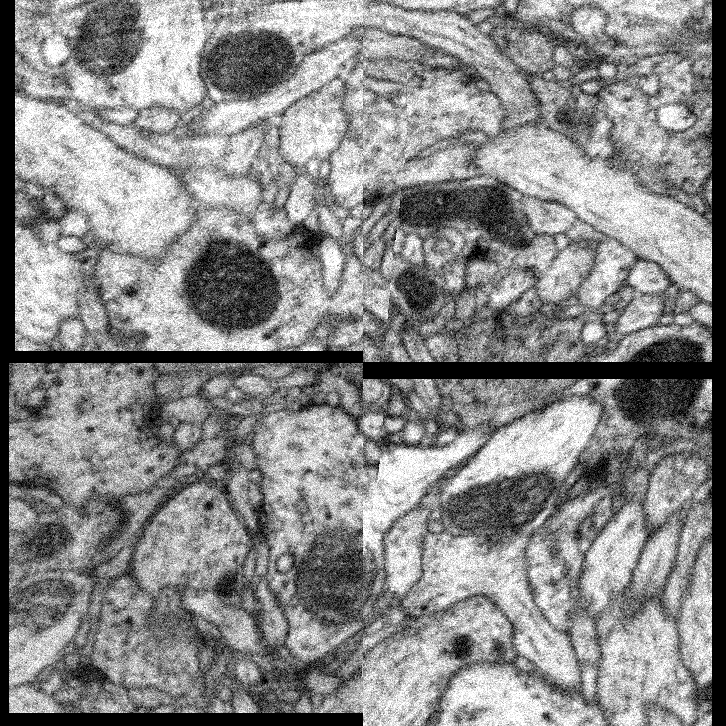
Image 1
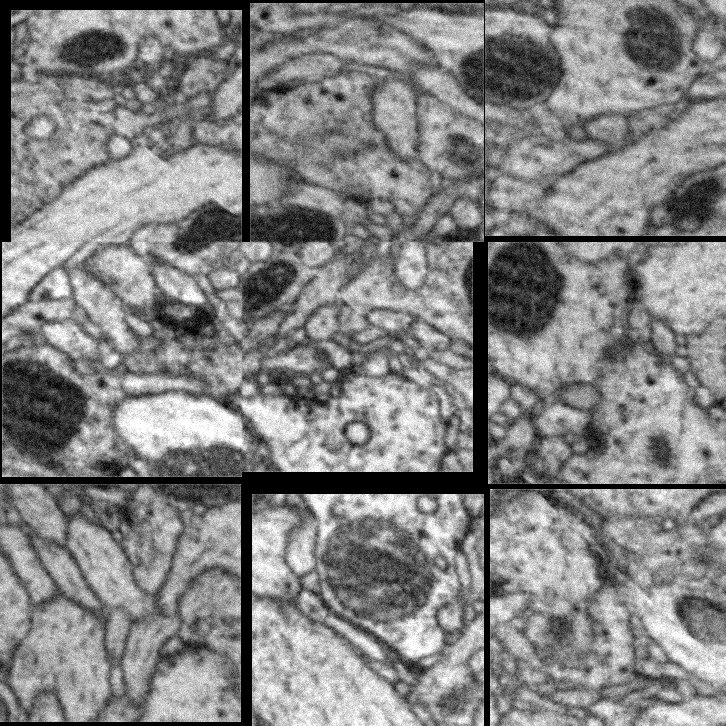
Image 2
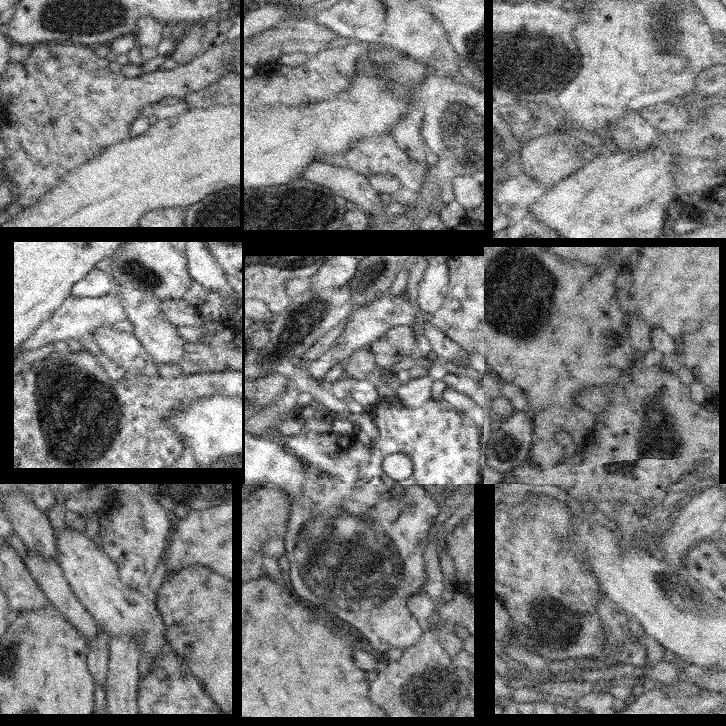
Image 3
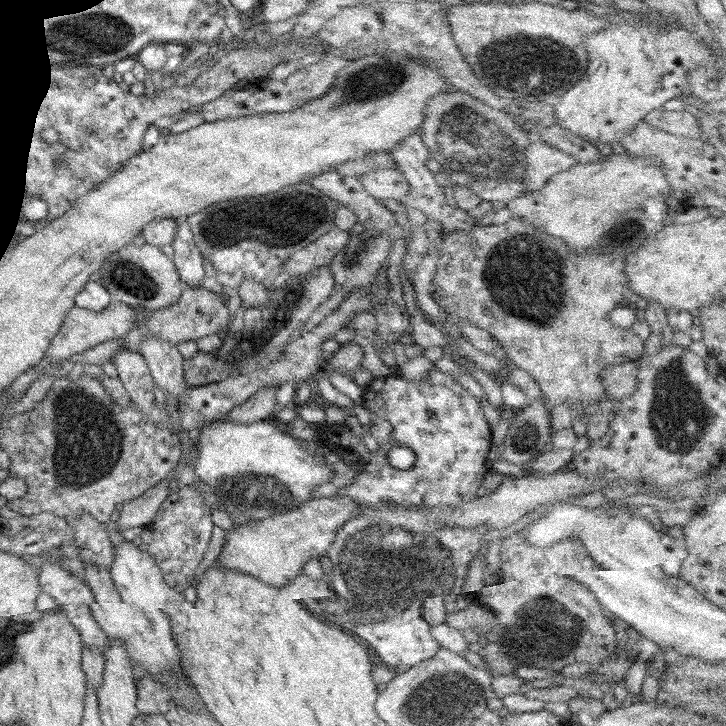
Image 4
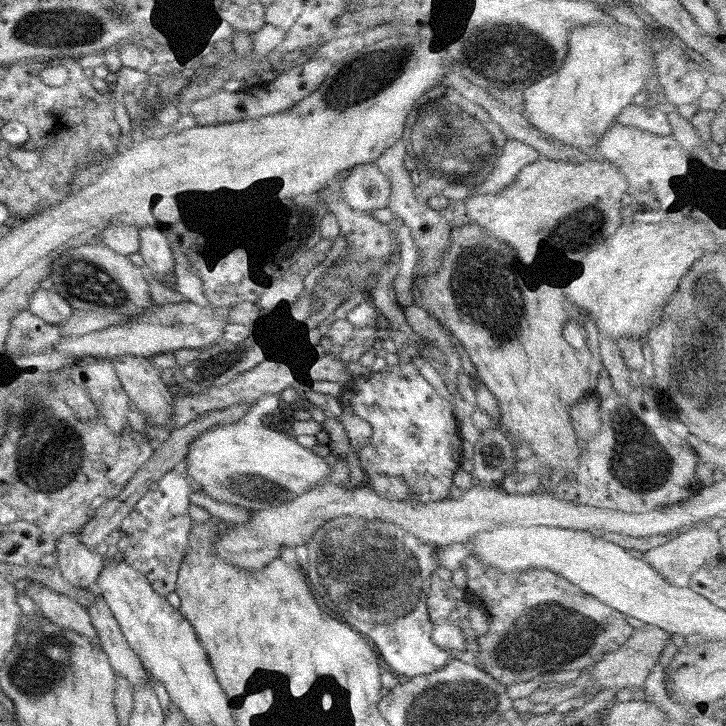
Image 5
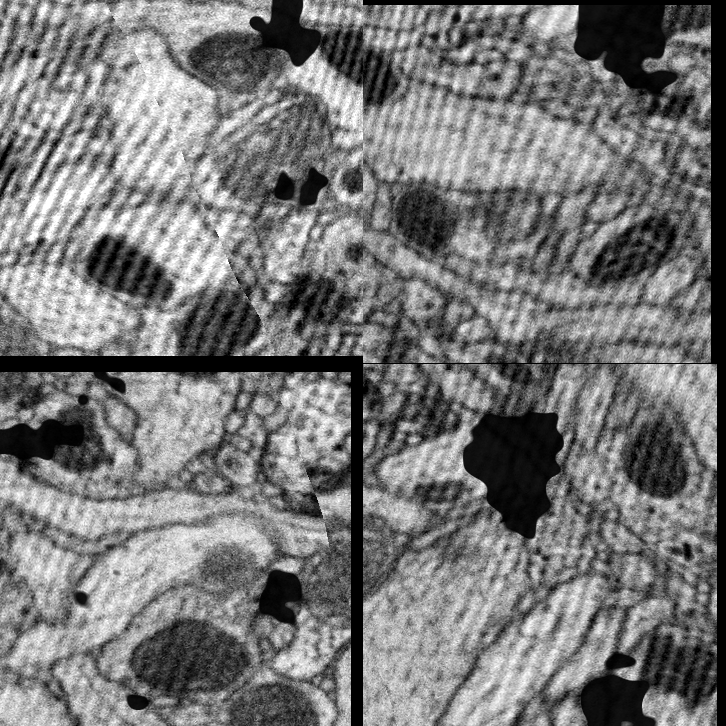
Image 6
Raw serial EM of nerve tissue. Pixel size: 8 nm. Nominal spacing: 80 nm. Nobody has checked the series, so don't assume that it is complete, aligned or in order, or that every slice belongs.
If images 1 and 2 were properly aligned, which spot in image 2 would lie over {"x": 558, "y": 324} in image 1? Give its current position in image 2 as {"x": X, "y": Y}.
{"x": 142, "y": 332}

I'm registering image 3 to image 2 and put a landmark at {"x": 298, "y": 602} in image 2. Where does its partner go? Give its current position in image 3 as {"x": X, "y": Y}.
{"x": 271, "y": 592}

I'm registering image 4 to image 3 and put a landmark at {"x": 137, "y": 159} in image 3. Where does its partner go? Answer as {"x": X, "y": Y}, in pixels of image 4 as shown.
{"x": 146, "y": 173}

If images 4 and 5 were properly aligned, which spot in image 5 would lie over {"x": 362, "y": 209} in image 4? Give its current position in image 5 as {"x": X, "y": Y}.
{"x": 346, "y": 220}

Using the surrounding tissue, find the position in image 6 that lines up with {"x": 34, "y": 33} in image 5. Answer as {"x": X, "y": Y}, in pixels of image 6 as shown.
{"x": 700, "y": 20}

